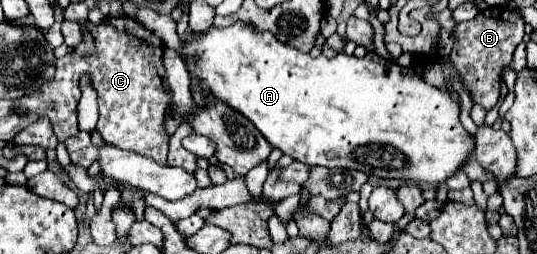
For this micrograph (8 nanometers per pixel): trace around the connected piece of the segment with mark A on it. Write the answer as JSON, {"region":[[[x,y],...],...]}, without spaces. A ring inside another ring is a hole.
{"region":[[[237,22],[229,28],[211,28],[209,32],[203,32],[197,36],[197,40],[193,40],[191,44],[185,44],[183,48],[183,56],[187,62],[193,62],[193,74],[199,76],[203,80],[201,88],[199,90],[191,90],[193,92],[193,100],[195,104],[203,104],[207,94],[215,96],[217,100],[223,100],[227,102],[233,110],[245,114],[255,126],[257,130],[269,140],[271,146],[279,148],[283,154],[289,154],[293,156],[295,160],[299,162],[305,162],[307,166],[325,166],[325,168],[351,168],[351,170],[361,170],[365,174],[375,174],[379,178],[401,178],[401,180],[413,180],[413,182],[419,182],[419,184],[439,184],[439,182],[445,182],[447,178],[451,178],[455,172],[459,172],[459,168],[473,156],[473,136],[469,132],[465,132],[465,128],[461,126],[459,122],[459,104],[453,100],[453,96],[445,90],[445,88],[435,88],[435,86],[429,86],[421,76],[417,76],[417,72],[413,68],[401,68],[397,62],[389,62],[381,56],[377,56],[373,50],[367,50],[367,54],[363,58],[357,58],[357,56],[347,56],[345,52],[339,52],[335,58],[327,60],[325,56],[317,56],[317,58],[311,58],[309,54],[301,54],[301,52],[293,52],[293,46],[287,46],[283,42],[279,42],[275,36],[271,36],[271,32],[263,32],[263,30],[257,30],[257,28],[251,28],[243,22]],[[195,54],[199,56],[199,60],[195,62]],[[383,150],[397,150],[401,154],[407,156],[407,166],[401,168],[401,170],[391,170],[391,168],[377,168],[377,166],[371,166],[367,162],[369,154],[373,156],[375,152],[383,154]]]}

